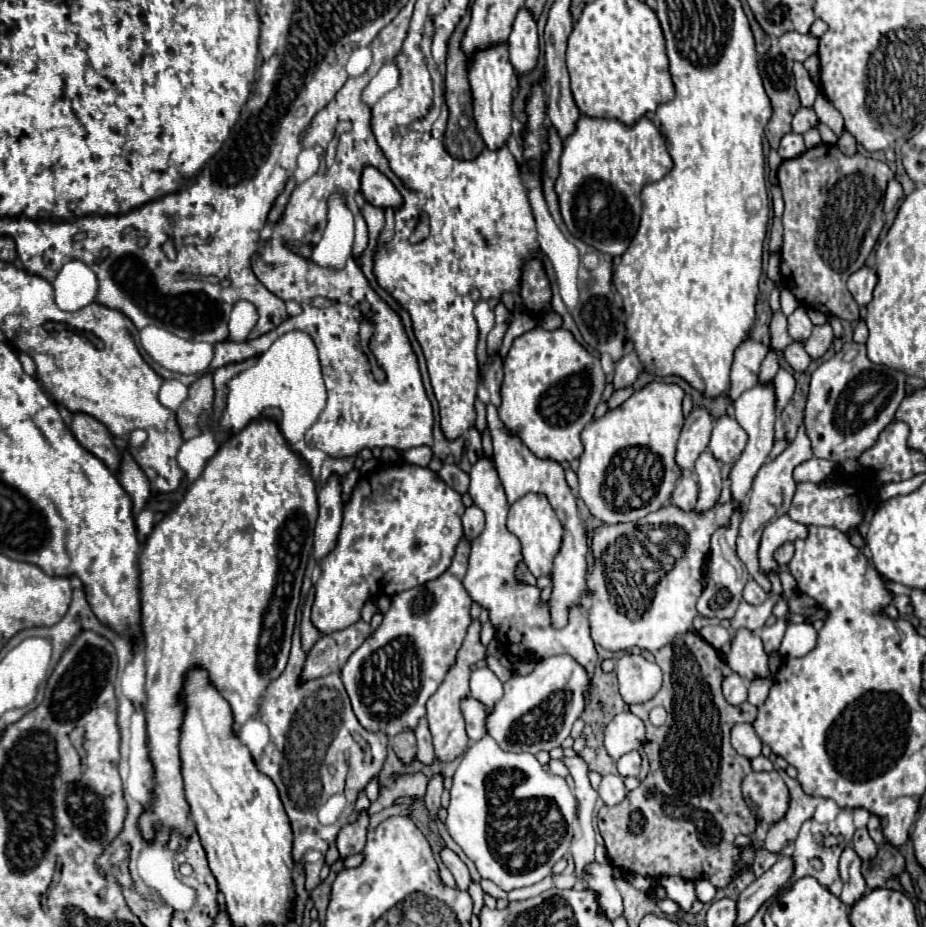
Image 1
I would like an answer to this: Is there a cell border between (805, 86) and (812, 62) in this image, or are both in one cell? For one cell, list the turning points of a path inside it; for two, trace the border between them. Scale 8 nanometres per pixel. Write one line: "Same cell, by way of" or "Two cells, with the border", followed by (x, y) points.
Two cells, with the border (803, 63), (805, 69), (807, 69), (807, 71), (809, 72), (812, 81), (814, 81), (814, 83), (816, 84), (816, 87), (820, 88)

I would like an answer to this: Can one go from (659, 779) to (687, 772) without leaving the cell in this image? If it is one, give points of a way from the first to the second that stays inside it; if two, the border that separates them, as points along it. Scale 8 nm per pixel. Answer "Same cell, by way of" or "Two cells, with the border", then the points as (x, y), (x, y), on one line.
Same cell, by way of (670, 791)

